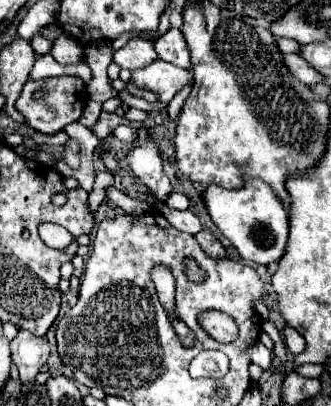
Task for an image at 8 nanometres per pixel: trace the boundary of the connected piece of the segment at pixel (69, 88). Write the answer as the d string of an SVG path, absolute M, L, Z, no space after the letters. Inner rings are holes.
M56 76L56 78L44 78L44 80L28 80L22 88L20 98L16 100L16 110L24 116L24 120L38 132L42 134L56 134L60 132L66 124L76 122L84 110L84 104L88 102L86 94L86 84L78 76ZM36 88L46 88L48 96L46 100L34 100L32 92Z

